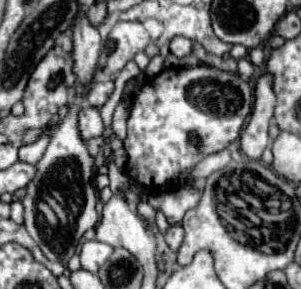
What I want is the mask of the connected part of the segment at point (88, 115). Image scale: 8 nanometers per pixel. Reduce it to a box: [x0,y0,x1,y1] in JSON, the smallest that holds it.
[79,104,103,140]

